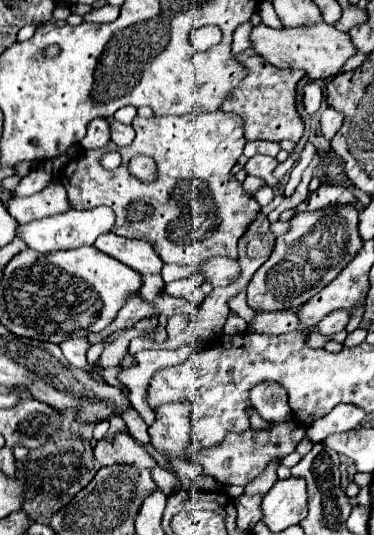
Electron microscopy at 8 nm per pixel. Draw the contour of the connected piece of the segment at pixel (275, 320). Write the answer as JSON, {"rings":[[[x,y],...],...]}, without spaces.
{"rings":[[[294,311],[257,312],[250,325],[257,333],[281,335],[300,327]]]}

